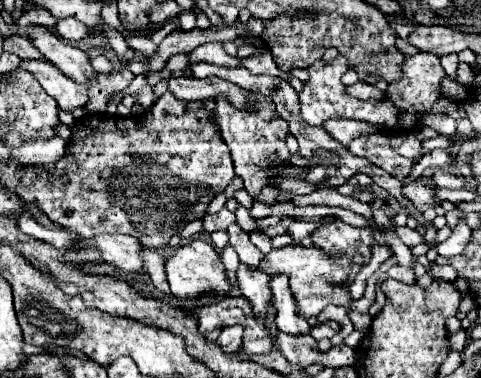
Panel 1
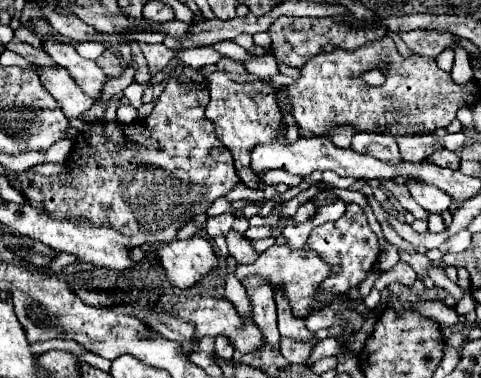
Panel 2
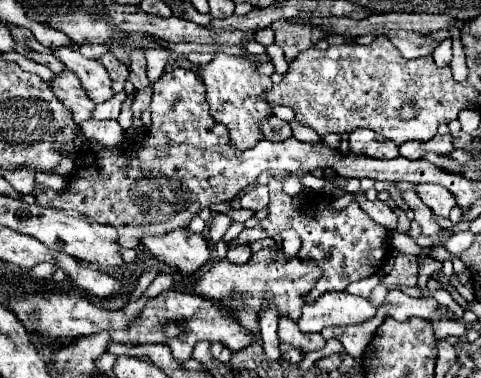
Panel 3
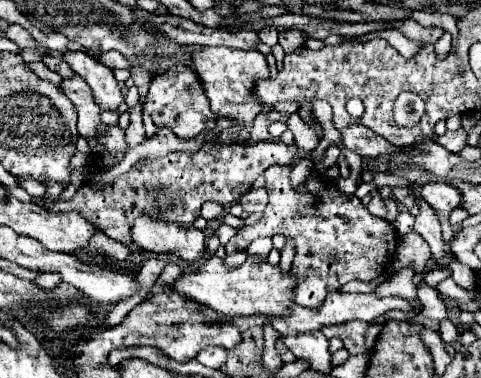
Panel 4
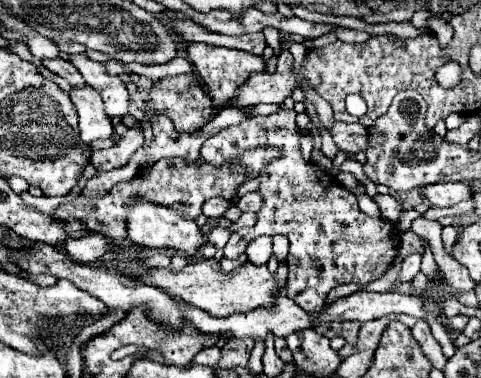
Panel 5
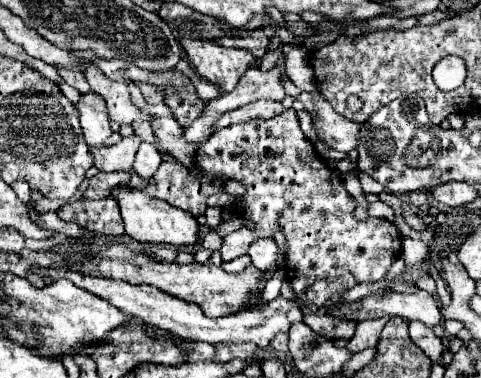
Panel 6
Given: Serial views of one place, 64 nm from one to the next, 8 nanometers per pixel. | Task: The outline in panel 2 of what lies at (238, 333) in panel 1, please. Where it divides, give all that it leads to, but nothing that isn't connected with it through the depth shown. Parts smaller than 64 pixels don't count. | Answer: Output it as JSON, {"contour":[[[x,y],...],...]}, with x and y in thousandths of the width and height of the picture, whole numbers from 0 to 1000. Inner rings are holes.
{"contour":[[[453,889],[449,894],[449,937],[462,952],[482,952],[486,947],[486,926],[491,921],[482,921],[482,899],[474,899],[474,889]]]}

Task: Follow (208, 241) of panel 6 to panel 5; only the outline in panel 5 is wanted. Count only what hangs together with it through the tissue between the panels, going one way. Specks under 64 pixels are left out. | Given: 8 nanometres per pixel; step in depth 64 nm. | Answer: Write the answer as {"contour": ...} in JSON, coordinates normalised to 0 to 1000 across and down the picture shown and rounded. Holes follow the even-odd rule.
{"contour":[[[441,603],[437,624],[432,624],[432,640],[441,640],[449,656],[466,656],[474,630],[478,630],[478,603]]]}

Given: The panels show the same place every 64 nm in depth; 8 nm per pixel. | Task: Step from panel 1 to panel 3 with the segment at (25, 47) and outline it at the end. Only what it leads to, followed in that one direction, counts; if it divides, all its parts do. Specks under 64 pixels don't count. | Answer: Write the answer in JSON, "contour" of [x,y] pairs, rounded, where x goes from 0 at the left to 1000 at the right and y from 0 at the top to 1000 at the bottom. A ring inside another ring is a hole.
{"contour":[[[29,116],[29,132],[37,138],[37,143],[50,143],[54,153],[67,153],[71,164],[79,164],[79,169],[91,169],[91,175],[100,175],[112,196],[125,196],[125,190],[133,190],[137,180],[133,180],[133,169],[125,169],[125,159],[108,143],[108,138],[71,138],[71,132],[62,132],[62,127],[46,127],[46,116]]]}

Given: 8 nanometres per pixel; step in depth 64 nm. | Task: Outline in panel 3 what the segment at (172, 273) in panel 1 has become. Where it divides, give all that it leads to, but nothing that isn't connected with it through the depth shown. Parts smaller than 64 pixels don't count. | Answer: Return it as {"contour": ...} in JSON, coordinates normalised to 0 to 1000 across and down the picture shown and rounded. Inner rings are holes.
{"contour":[[[383,603],[341,624],[299,624],[295,646],[378,735],[395,735],[441,683],[428,630],[420,619],[399,619],[395,630],[395,614]]]}

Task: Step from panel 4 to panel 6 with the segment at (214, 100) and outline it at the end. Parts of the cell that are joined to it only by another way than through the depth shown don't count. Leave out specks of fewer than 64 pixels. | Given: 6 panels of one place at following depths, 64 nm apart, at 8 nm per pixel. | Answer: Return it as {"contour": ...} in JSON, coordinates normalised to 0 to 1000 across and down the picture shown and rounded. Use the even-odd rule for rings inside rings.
{"contour":[[[378,63],[374,111],[395,164],[403,169],[407,190],[432,217],[449,222],[462,249],[482,243],[503,196],[532,164],[532,153],[516,132],[466,127],[457,116],[445,116],[441,106],[391,101],[391,90],[399,90],[399,69]]]}

